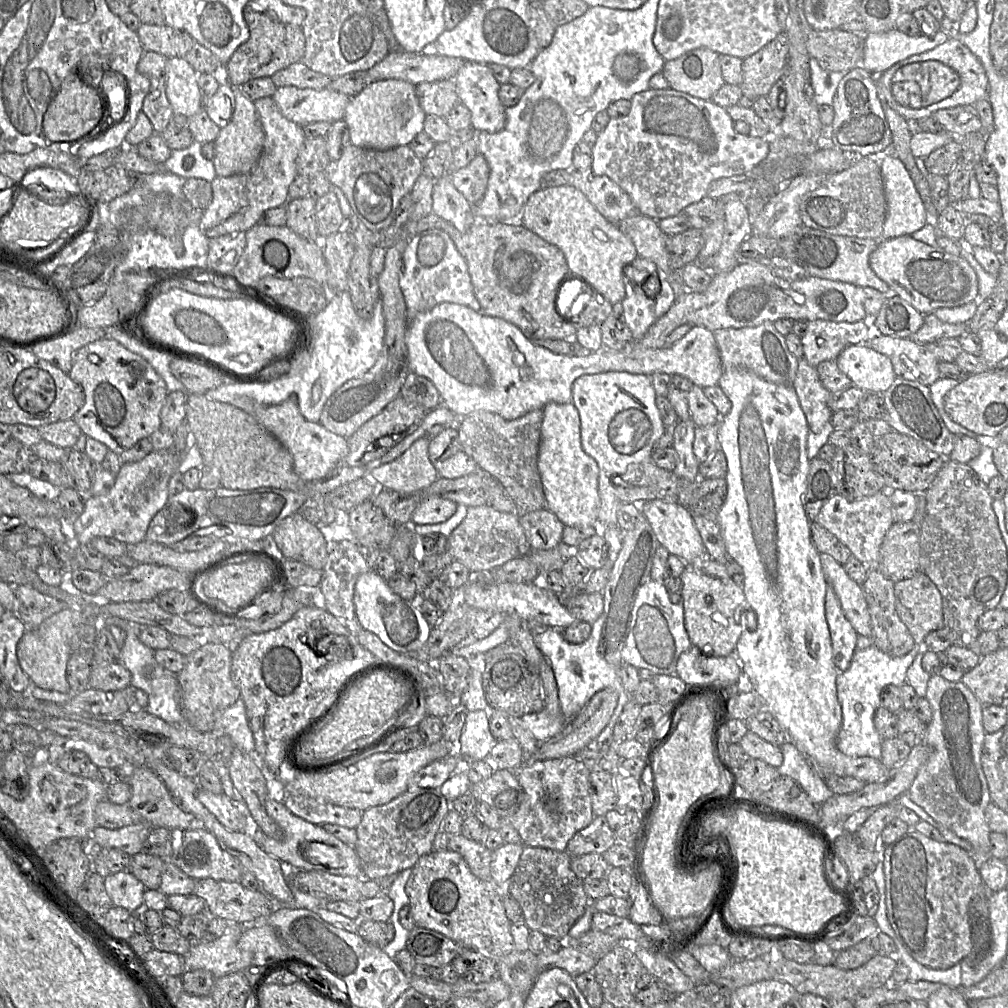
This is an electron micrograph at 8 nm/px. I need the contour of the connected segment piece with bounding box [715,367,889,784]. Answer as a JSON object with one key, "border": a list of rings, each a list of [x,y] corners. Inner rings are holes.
{"border":[[[736,367],[723,370],[717,384],[731,402],[731,410],[718,421],[718,447],[723,451],[727,460],[727,495],[715,520],[721,528],[726,554],[729,559],[736,561],[743,569],[744,580],[742,589],[749,604],[749,618],[753,625],[744,629],[736,647],[736,658],[741,664],[743,673],[743,686],[752,689],[763,699],[765,709],[770,711],[787,734],[787,739],[792,741],[799,752],[810,762],[816,771],[824,776],[854,777],[866,784],[877,783],[885,779],[889,769],[881,760],[872,757],[849,757],[840,752],[836,746],[836,739],[842,725],[842,709],[837,697],[836,679],[838,670],[832,659],[832,643],[829,627],[825,617],[825,596],[827,579],[823,573],[820,553],[817,551],[811,537],[811,521],[804,508],[804,495],[807,488],[807,475],[809,462],[807,457],[807,437],[809,427],[806,417],[801,409],[794,388],[791,385],[778,385],[758,377],[751,371]]]}

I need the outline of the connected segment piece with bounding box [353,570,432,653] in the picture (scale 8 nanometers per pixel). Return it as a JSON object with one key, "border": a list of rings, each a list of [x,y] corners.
{"border":[[[373,570],[361,574],[355,584],[353,602],[355,613],[361,627],[377,635],[389,648],[400,653],[416,653],[427,642],[432,626],[422,615],[417,601],[408,601],[396,594],[387,581]]]}

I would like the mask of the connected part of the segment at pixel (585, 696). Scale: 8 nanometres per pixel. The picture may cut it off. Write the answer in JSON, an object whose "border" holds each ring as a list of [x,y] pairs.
{"border":[[[601,614],[592,624],[590,637],[581,644],[572,644],[566,641],[561,631],[563,628],[543,628],[535,632],[534,640],[553,669],[562,715],[567,721],[575,718],[588,704],[594,694],[605,688],[611,687],[619,694],[616,708],[610,718],[615,726],[624,706],[631,699],[631,695],[626,692],[622,684],[619,670],[610,665],[599,654],[598,646],[603,625],[604,616]]]}

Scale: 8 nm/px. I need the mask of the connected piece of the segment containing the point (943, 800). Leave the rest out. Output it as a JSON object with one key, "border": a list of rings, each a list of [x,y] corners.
{"border":[[[939,674],[931,675],[927,684],[926,699],[929,701],[933,713],[932,720],[926,727],[923,741],[929,748],[929,757],[918,770],[907,794],[914,803],[922,807],[935,821],[958,837],[968,841],[972,845],[973,854],[977,858],[984,858],[989,855],[989,834],[991,832],[985,818],[985,809],[991,799],[988,783],[981,765],[986,735],[982,723],[984,705],[962,681],[950,682]]]}

